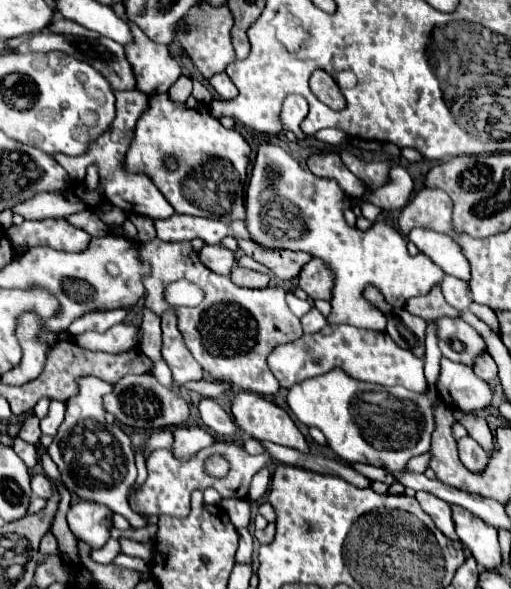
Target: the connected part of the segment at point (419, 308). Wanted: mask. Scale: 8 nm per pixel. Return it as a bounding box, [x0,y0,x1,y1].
[406,285,460,321]

